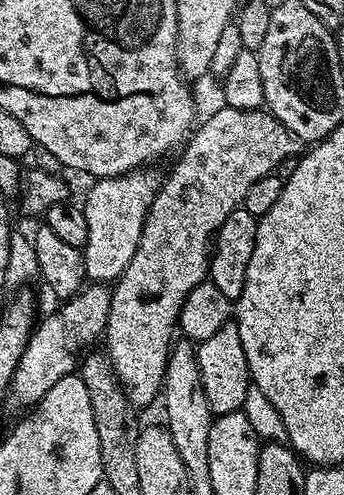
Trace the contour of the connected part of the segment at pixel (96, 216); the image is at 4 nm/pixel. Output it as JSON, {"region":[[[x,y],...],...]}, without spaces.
{"region":[[[138,170],[122,176],[102,176],[90,184],[93,185],[83,199],[87,218],[87,242],[83,249],[85,274],[93,282],[115,282],[123,270],[127,270],[127,262],[135,258],[149,207],[157,196],[159,180],[149,170]]]}

